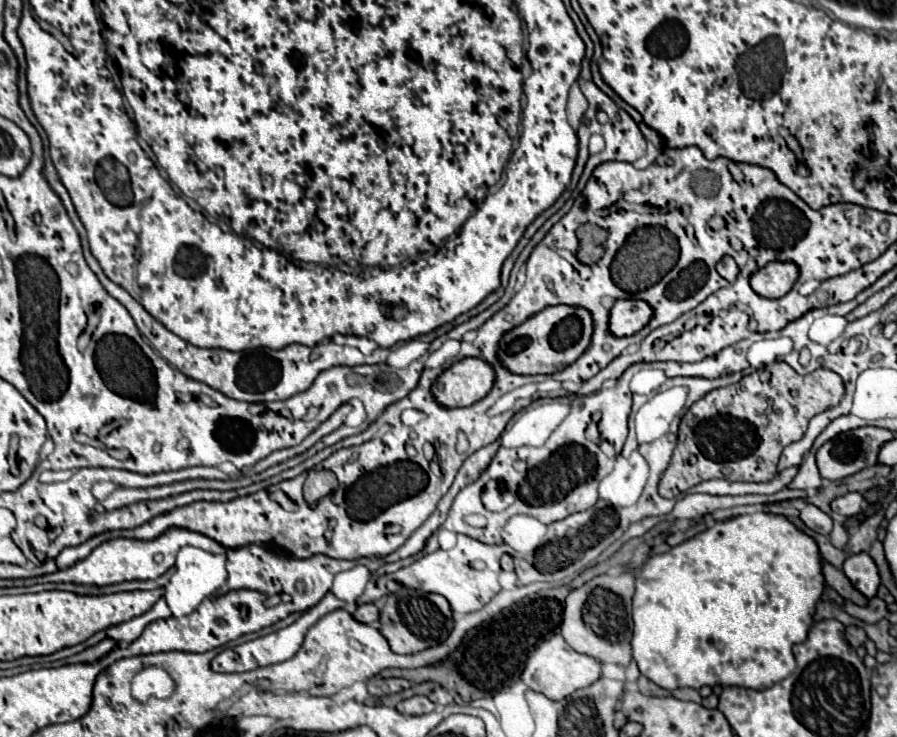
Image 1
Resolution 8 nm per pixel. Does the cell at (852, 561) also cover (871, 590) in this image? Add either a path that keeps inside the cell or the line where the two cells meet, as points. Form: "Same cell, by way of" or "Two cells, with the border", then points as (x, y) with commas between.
Same cell, by way of (871, 588)

